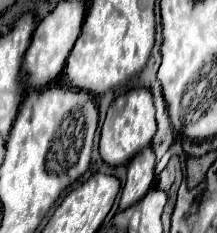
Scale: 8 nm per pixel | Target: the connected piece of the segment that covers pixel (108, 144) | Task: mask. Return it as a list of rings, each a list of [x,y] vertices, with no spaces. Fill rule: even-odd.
[[[144,87],[132,89],[126,95],[116,97],[108,109],[108,115],[102,127],[102,137],[100,137],[100,155],[104,163],[108,163],[110,167],[126,165],[140,149],[152,143],[154,133],[156,133],[156,119],[154,119],[152,93],[150,89],[144,89]]]

